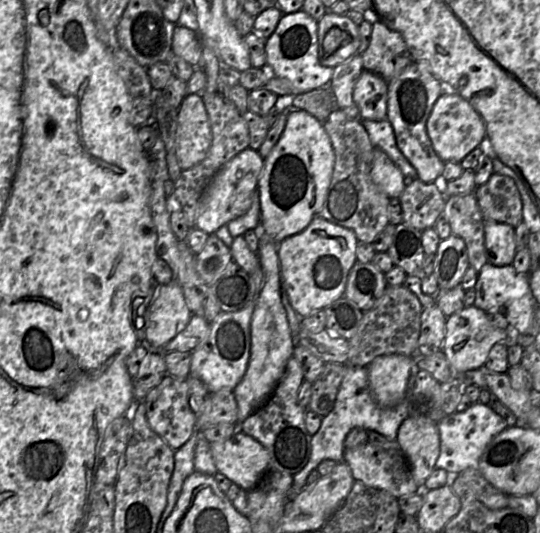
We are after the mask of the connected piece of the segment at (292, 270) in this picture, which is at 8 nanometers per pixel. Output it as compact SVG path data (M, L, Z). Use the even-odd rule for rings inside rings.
M315 216L303 231L278 244L281 283L289 304L301 318L325 309L344 296L349 271L356 262L357 243L350 229Z

